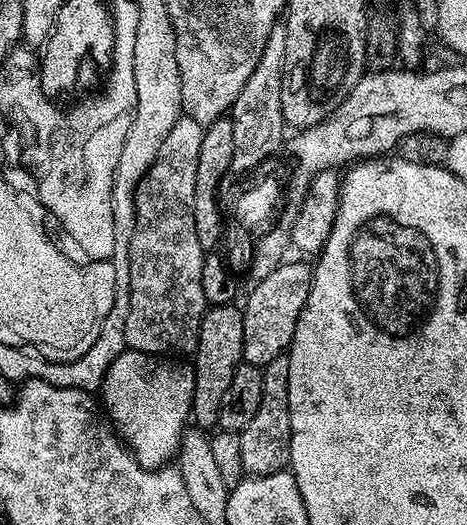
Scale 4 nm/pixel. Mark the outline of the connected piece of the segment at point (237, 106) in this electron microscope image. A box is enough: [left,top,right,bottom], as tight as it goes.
[230,33,286,172]

